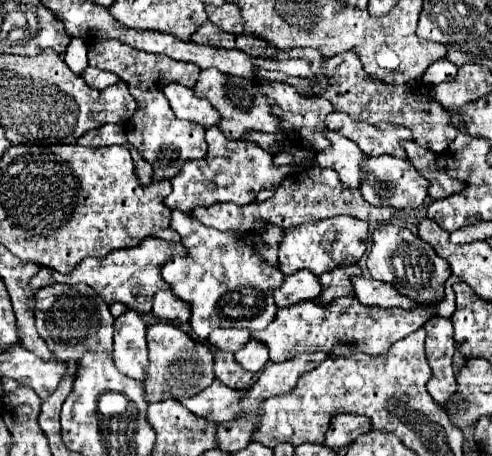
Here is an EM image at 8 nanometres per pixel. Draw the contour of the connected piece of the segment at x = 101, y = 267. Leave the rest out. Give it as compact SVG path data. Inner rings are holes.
M147 237L139 247L131 247L127 251L113 251L111 255L107 255L107 259L85 259L83 263L75 265L69 275L63 275L57 271L47 271L47 267L43 267L35 277L29 279L29 289L35 293L41 287L57 285L57 283L71 283L71 285L87 283L89 287L93 287L99 293L99 297L107 305L119 301L133 311L149 313L153 295L159 291L159 283L163 283L161 267L169 259L167 251L171 251L171 255L177 255L177 253L183 253L183 247L181 247L181 243L167 243L167 241L161 241L155 237Z

